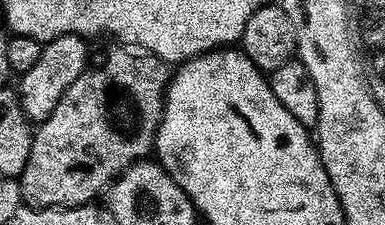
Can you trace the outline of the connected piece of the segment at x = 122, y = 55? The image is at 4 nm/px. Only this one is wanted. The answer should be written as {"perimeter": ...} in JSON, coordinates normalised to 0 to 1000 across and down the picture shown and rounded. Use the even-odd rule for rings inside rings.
{"perimeter":[[[288,187],[281,213],[268,213],[257,236],[239,244],[229,262],[221,311],[200,347],[200,364],[190,364],[190,382],[179,382],[179,400],[169,400],[169,422],[158,431],[158,453],[148,453],[148,476],[138,484],[138,507],[127,507],[127,524],[117,524],[88,573],[81,609],[81,662],[75,667],[75,720],[65,720],[65,756],[44,791],[49,804],[49,840],[60,867],[60,907],[75,924],[200,924],[226,916],[239,902],[244,871],[265,876],[275,840],[294,800],[338,729],[353,729],[361,711],[384,707],[395,689],[403,649],[403,600],[413,573],[413,547],[423,533],[423,449],[434,418],[434,360],[439,351],[439,293],[418,258],[408,258],[395,231],[369,222],[343,222],[338,209],[322,204],[306,187]]]}

